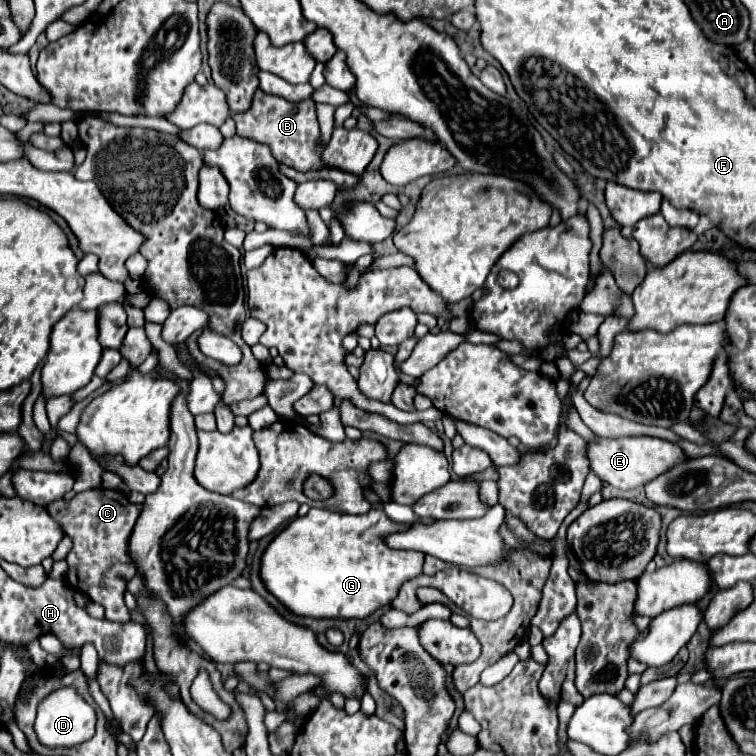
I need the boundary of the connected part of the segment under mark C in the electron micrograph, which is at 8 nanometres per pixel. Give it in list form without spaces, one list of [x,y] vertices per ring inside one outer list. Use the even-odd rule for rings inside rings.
[[[92,488],[76,494],[70,502],[56,500],[46,508],[74,542],[74,548],[66,558],[70,566],[66,574],[70,586],[102,604],[106,610],[104,618],[112,622],[128,622],[130,610],[126,608],[122,594],[126,584],[136,576],[136,568],[128,556],[128,536],[138,514],[142,512],[142,506],[132,504],[120,490]]]

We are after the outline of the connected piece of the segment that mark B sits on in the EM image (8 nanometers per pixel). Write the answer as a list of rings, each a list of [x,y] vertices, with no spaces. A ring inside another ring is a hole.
[[[256,90],[250,110],[242,114],[232,114],[232,118],[236,122],[236,130],[240,136],[248,136],[252,140],[268,144],[278,162],[296,168],[300,172],[328,168],[322,160],[324,146],[320,144],[320,126],[316,120],[316,108],[312,98],[302,100],[300,104],[292,104],[280,96]]]

